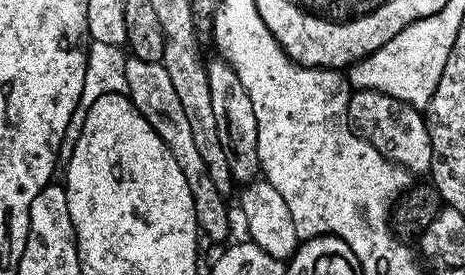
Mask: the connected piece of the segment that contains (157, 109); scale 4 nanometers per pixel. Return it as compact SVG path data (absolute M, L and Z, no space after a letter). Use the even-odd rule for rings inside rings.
M128 57L126 62L127 94L137 106L139 113L146 118L149 126L165 142L169 154L181 166L181 174L185 174L185 182L189 182L189 194L193 194L193 210L197 214L199 231L208 241L226 241L231 232L231 216L227 213L225 193L213 186L213 178L209 178L209 170L205 170L205 161L197 150L189 121L185 119L185 110L178 100L177 90L170 81L162 61L144 62L135 57Z

